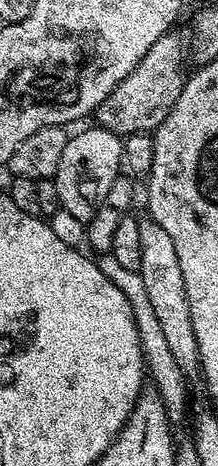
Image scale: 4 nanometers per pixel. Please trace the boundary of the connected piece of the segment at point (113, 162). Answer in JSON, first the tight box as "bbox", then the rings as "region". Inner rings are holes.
{"bbox":[51,127,123,223],"region":[[[100,127],[74,132],[70,136],[67,148],[59,158],[59,171],[51,180],[59,191],[59,203],[63,209],[71,211],[75,219],[89,223],[94,220],[91,211],[99,211],[105,205],[107,191],[111,183],[123,169],[123,141],[120,136]]]}

